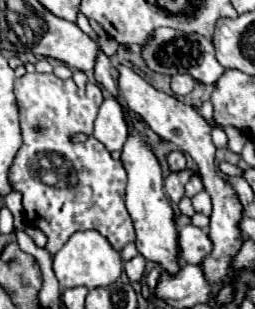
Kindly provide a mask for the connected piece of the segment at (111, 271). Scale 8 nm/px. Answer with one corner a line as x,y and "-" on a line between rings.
83,230
83,232
75,232
67,240
67,244
53,256
53,272
61,288
85,286
87,290
91,290
91,288
113,284
121,276
123,264
121,264
121,254
111,248
107,238
103,238
95,230

